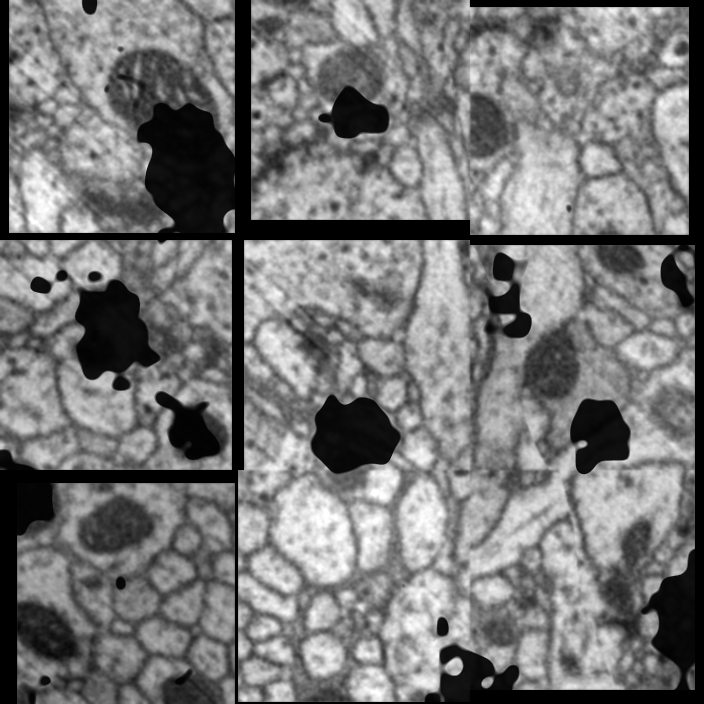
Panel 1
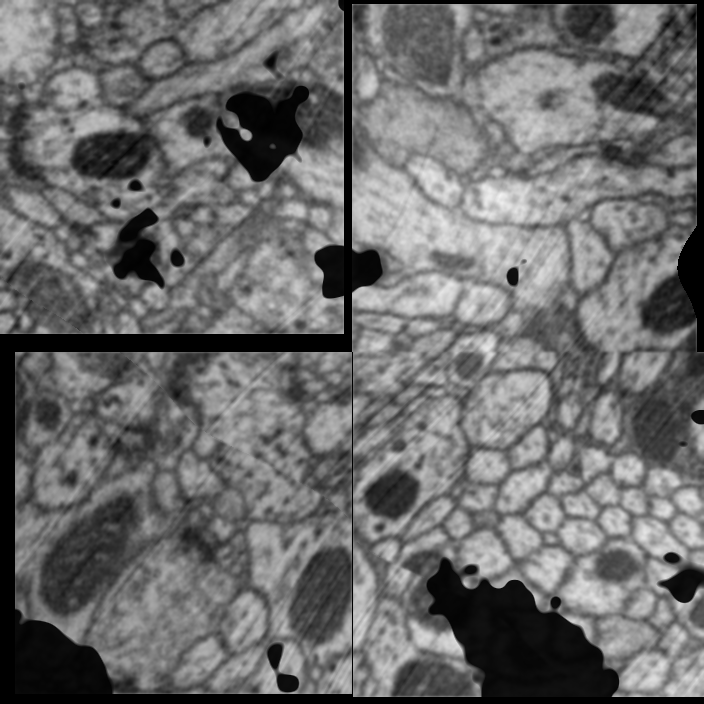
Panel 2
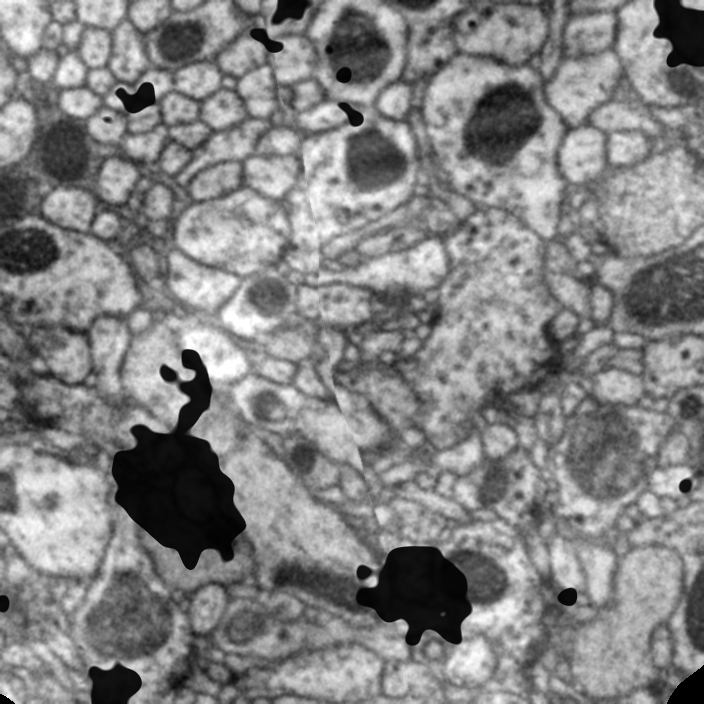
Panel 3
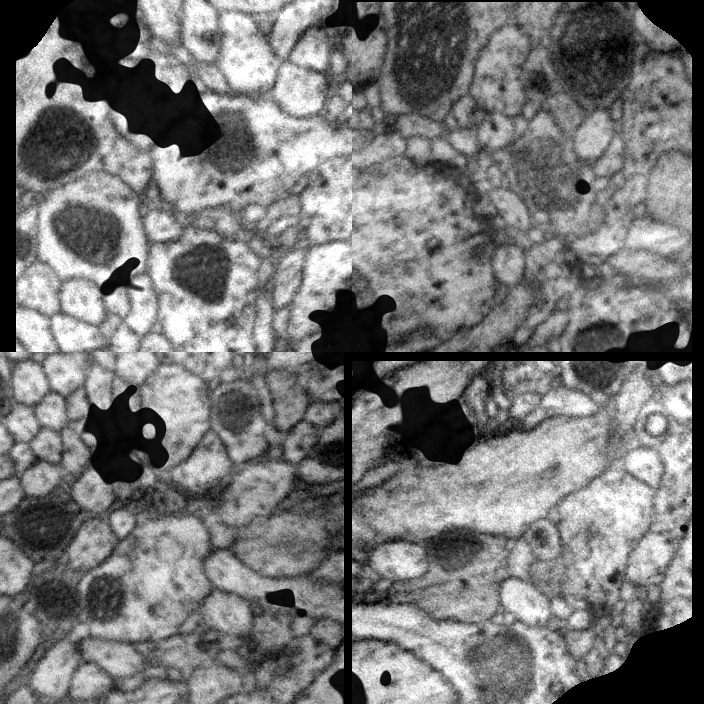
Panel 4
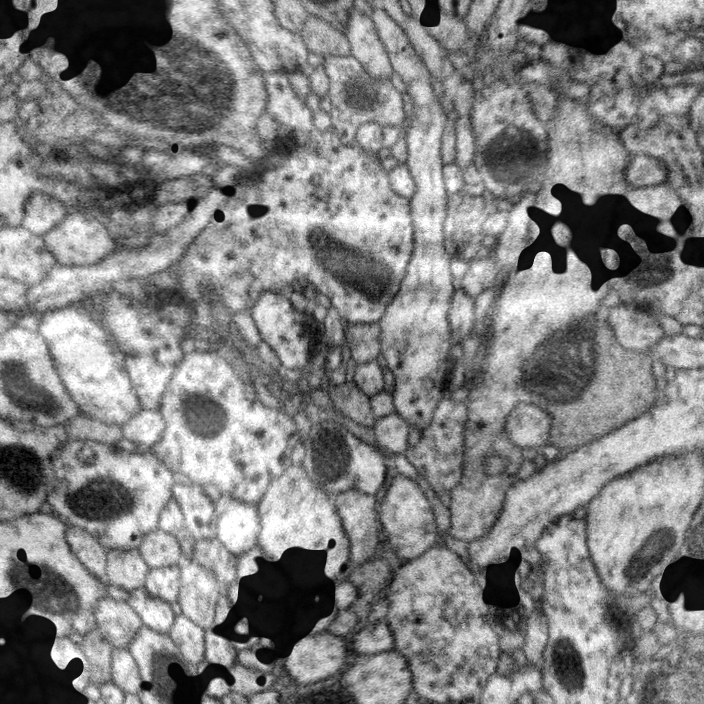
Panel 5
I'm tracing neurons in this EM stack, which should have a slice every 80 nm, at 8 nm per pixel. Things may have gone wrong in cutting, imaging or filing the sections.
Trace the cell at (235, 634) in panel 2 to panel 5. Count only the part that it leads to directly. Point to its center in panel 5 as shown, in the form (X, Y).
(80, 241)

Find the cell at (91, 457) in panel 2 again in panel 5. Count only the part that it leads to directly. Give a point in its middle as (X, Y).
(279, 50)

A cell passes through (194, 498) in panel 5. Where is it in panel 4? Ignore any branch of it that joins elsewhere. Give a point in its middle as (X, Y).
(142, 297)

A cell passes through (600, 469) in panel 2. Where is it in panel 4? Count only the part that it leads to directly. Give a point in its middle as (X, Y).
(76, 455)

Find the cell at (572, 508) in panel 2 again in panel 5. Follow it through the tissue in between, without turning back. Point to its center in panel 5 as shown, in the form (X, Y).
(218, 649)

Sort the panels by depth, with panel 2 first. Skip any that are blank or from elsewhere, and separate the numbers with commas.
2, 3, 4, 1, 5

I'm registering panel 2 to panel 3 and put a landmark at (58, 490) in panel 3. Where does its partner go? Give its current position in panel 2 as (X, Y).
(549, 113)

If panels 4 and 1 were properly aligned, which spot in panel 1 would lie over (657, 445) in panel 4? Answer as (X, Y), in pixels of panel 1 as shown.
(582, 132)

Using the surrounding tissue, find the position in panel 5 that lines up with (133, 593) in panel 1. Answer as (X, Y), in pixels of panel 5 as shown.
(119, 560)

